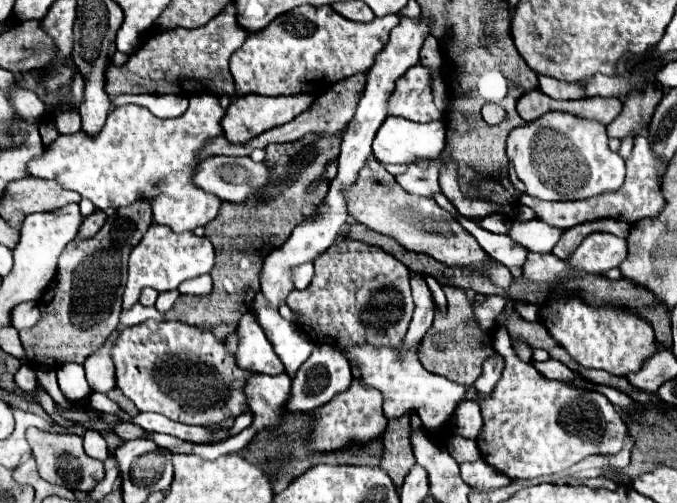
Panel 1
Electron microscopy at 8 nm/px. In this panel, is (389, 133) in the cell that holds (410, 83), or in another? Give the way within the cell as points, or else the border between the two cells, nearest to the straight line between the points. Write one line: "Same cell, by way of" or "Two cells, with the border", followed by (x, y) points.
Two cells, with the border (387, 116), (400, 117), (401, 119), (411, 120), (412, 122), (419, 123), (430, 123), (433, 121), (442, 120)

